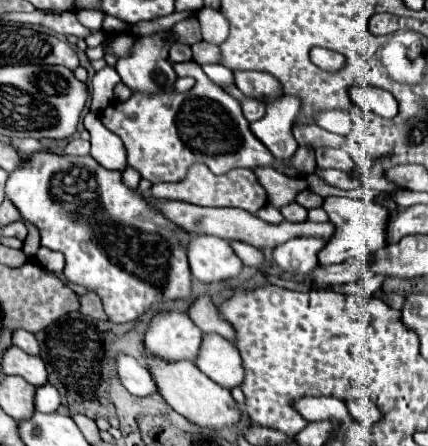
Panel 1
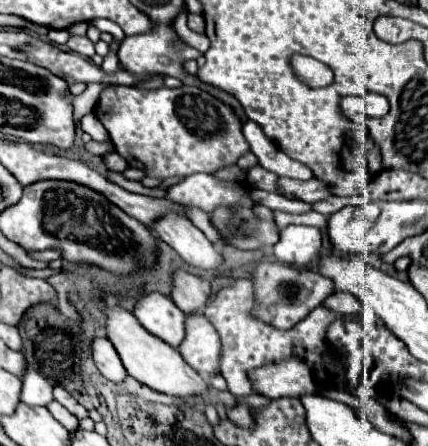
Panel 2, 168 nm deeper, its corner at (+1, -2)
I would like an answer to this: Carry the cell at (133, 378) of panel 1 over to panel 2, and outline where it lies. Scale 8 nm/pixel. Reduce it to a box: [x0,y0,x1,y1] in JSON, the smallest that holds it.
[90,338,126,382]

